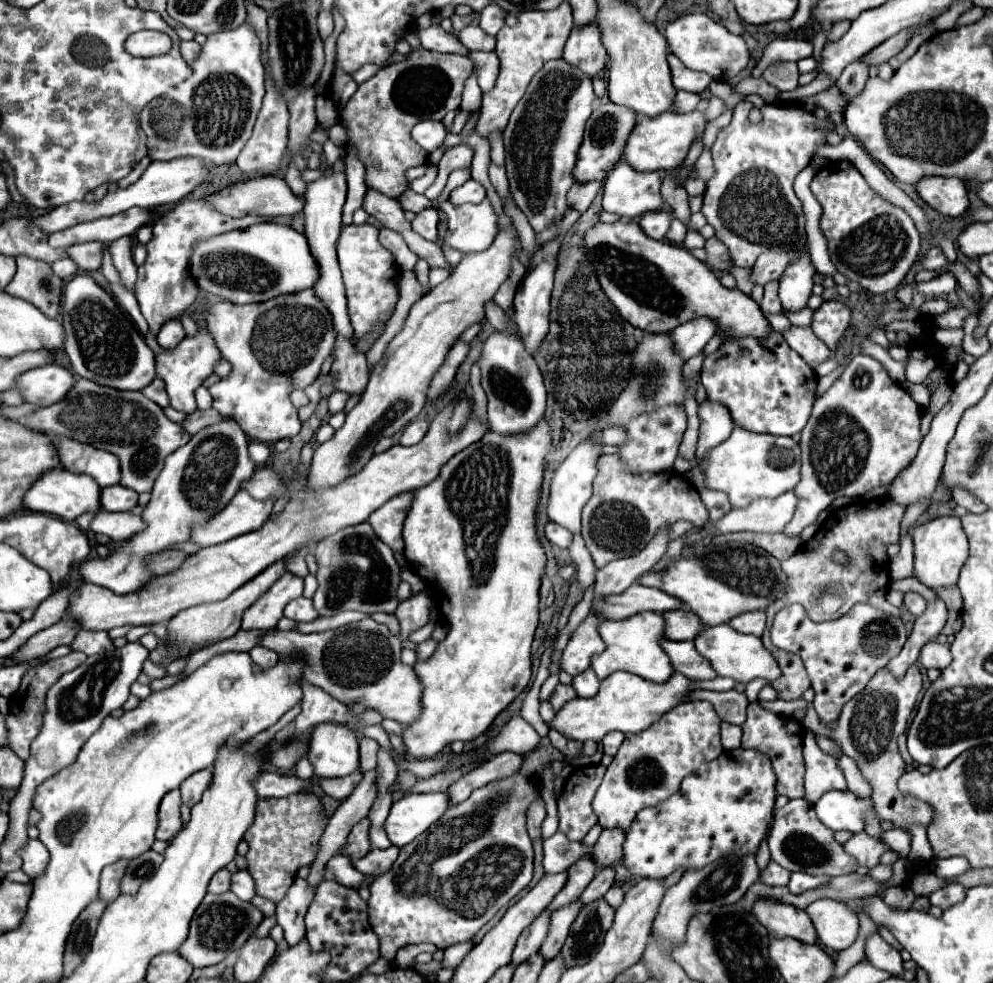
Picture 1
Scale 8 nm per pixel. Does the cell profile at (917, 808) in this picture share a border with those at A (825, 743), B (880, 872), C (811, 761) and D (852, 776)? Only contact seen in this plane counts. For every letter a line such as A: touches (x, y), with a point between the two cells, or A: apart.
A: touches (832, 740)
B: apart
C: touches (810, 730)
D: touches (861, 773)

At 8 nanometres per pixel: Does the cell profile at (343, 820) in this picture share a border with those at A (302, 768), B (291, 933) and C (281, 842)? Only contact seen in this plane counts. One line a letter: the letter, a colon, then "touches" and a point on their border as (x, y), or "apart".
A: apart
B: touches (309, 886)
C: touches (318, 841)

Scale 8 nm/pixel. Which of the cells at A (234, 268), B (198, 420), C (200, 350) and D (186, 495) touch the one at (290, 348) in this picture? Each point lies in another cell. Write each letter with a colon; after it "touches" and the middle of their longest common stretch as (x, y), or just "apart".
A: touches (263, 300)
B: touches (217, 411)
C: touches (212, 336)
D: touches (239, 425)

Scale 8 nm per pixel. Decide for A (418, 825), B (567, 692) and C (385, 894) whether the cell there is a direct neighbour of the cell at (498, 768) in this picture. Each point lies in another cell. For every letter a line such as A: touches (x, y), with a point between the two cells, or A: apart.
A: touches (449, 798)
B: apart
C: touches (484, 786)

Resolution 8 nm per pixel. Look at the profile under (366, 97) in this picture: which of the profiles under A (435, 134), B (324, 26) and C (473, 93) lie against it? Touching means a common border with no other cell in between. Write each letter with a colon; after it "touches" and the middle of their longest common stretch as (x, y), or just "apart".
A: touches (417, 142)
B: apart
C: touches (463, 87)

